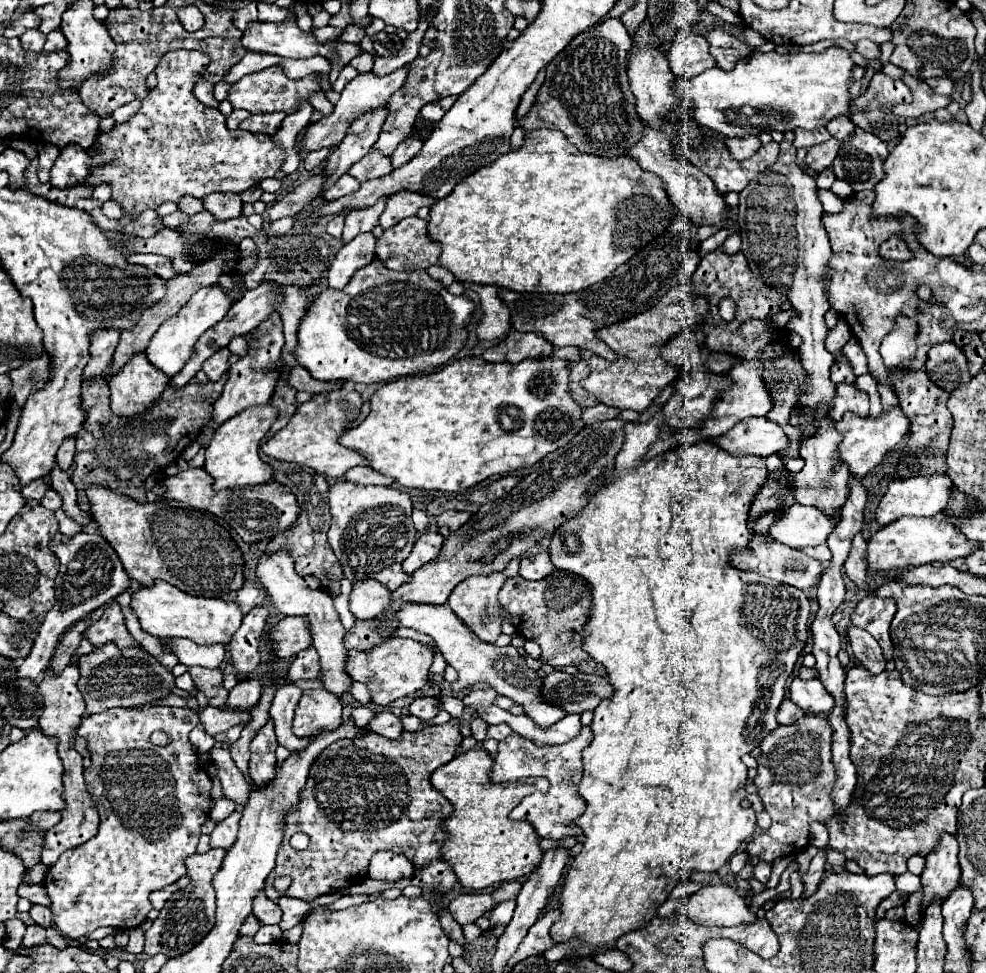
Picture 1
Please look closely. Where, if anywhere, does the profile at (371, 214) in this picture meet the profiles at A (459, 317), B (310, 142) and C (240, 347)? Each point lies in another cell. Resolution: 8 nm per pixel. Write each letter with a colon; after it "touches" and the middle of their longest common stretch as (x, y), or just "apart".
A: apart
B: apart
C: apart

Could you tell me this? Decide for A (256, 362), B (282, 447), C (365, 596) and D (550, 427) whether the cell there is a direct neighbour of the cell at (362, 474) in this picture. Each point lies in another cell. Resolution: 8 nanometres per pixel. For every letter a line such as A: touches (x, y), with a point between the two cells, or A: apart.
A: apart
B: touches (353, 466)
C: apart
D: touches (381, 473)

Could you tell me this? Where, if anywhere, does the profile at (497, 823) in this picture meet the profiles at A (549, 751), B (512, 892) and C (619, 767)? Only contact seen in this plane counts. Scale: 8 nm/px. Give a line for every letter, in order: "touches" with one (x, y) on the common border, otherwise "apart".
A: touches (524, 798)
B: touches (505, 881)
C: apart

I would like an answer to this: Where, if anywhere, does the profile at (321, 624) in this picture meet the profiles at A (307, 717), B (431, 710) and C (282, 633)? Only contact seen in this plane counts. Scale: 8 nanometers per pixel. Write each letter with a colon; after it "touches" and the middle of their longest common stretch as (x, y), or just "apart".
A: touches (332, 692)
B: apart
C: touches (308, 621)

